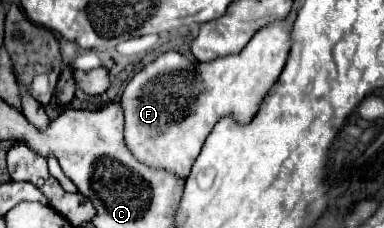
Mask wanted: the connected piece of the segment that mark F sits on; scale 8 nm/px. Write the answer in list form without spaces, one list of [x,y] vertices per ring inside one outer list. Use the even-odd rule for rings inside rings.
[[[278,20],[260,28],[240,54],[216,58],[214,62],[190,64],[178,52],[158,56],[126,84],[120,100],[126,116],[124,136],[128,148],[144,164],[186,178],[206,136],[222,116],[232,114],[240,124],[254,118],[260,100],[278,80],[290,48],[292,32],[284,20]]]

